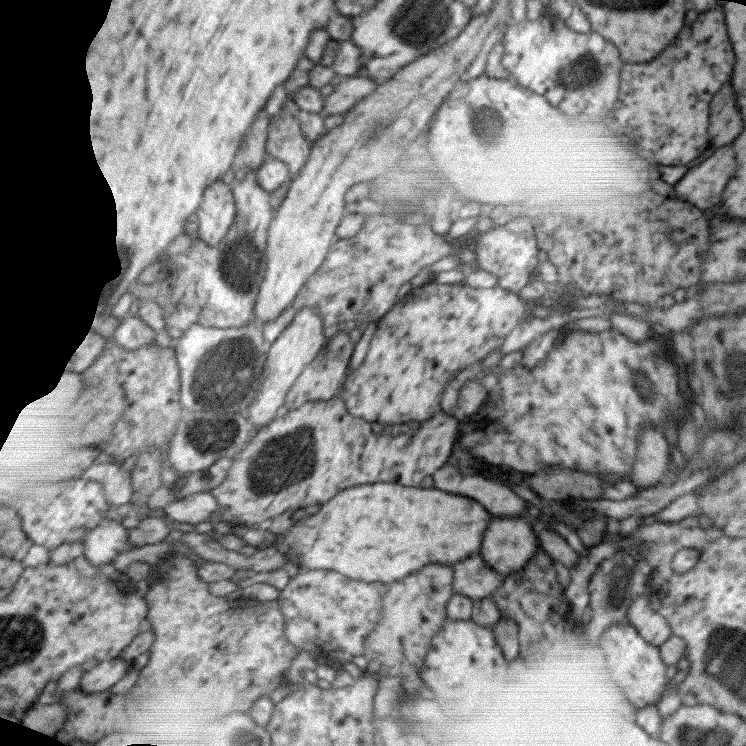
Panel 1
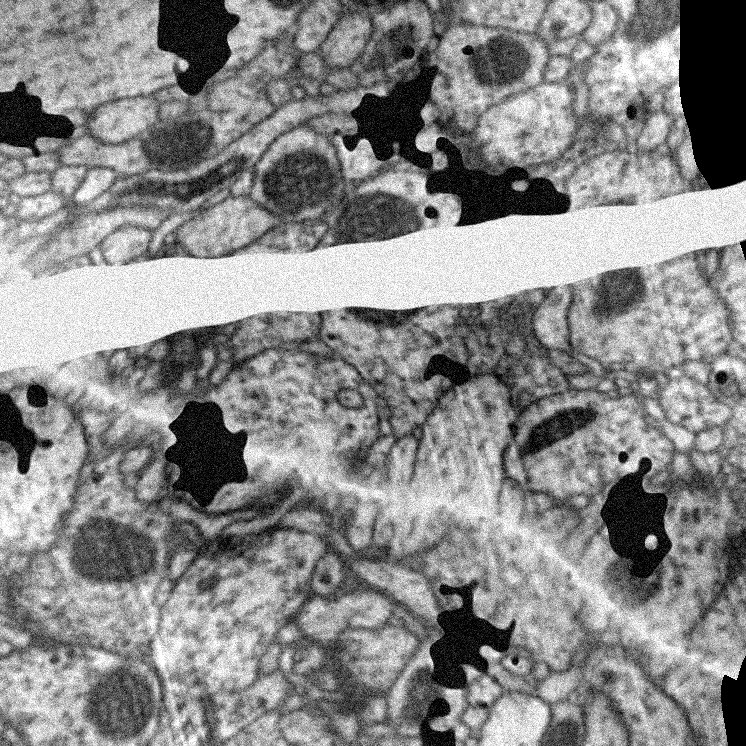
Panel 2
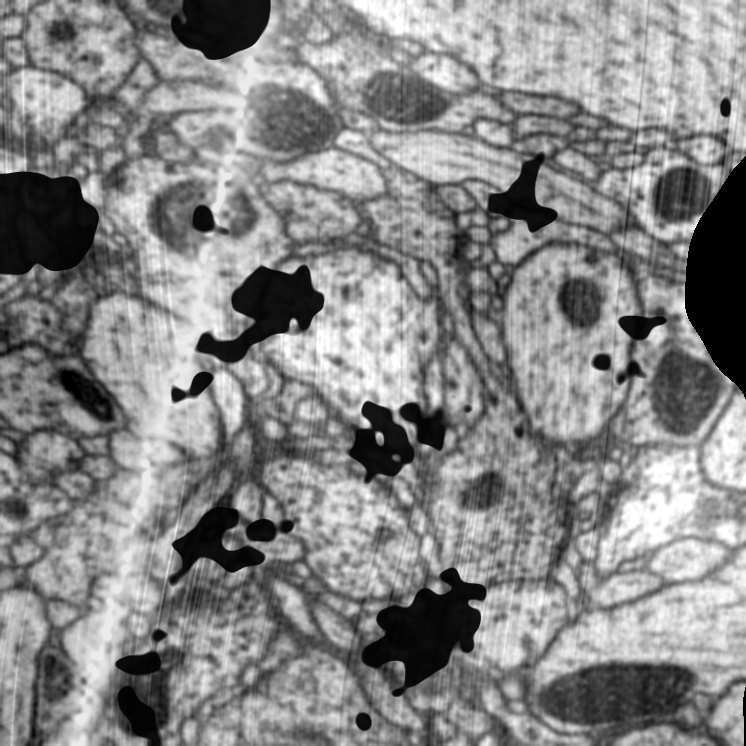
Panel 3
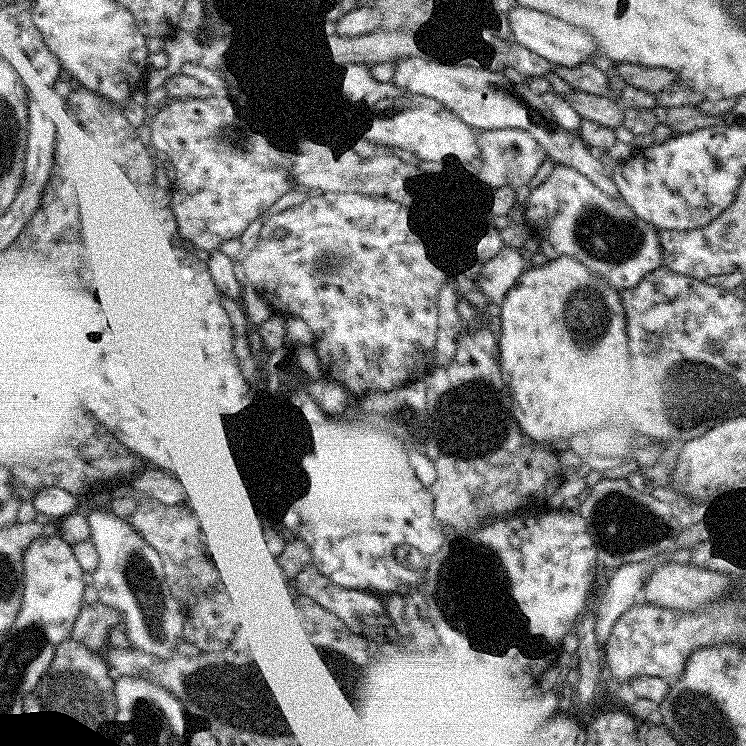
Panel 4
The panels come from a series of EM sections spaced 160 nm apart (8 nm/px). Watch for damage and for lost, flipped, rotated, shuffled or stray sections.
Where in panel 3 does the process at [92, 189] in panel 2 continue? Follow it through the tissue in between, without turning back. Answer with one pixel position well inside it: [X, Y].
[499, 134]

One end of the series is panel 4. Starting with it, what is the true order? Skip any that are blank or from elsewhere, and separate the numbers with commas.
4, 2, 3, 1

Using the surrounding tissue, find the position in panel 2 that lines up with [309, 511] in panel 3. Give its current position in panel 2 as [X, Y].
[288, 573]

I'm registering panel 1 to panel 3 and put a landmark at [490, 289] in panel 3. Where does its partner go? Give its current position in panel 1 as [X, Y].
[466, 212]

